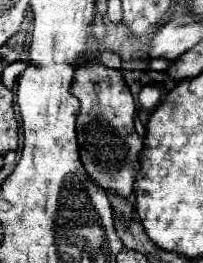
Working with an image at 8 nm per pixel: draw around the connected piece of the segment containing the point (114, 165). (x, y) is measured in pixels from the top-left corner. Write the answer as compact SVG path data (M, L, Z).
M100 62L84 64L76 68L72 94L80 100L76 114L76 134L80 144L80 160L88 176L120 198L128 198L134 192L134 180L138 176L138 156L144 148L142 138L134 130L134 98L120 70L112 70Z

